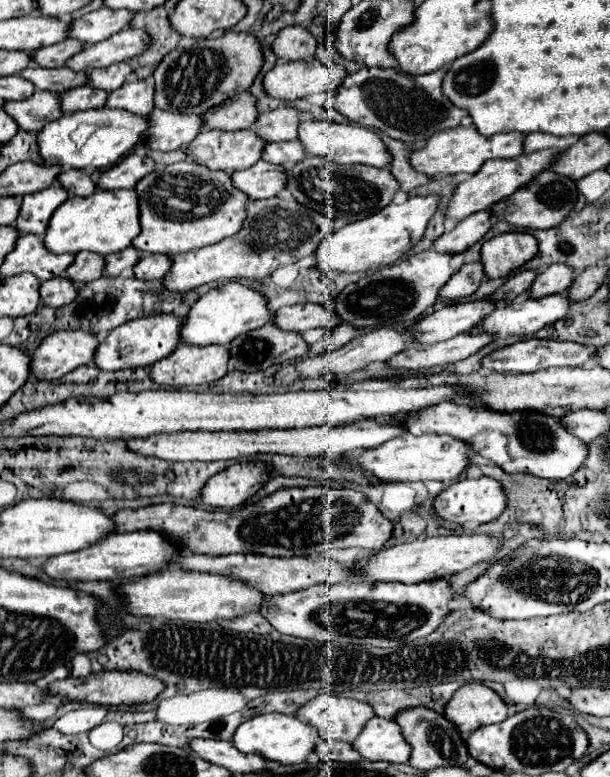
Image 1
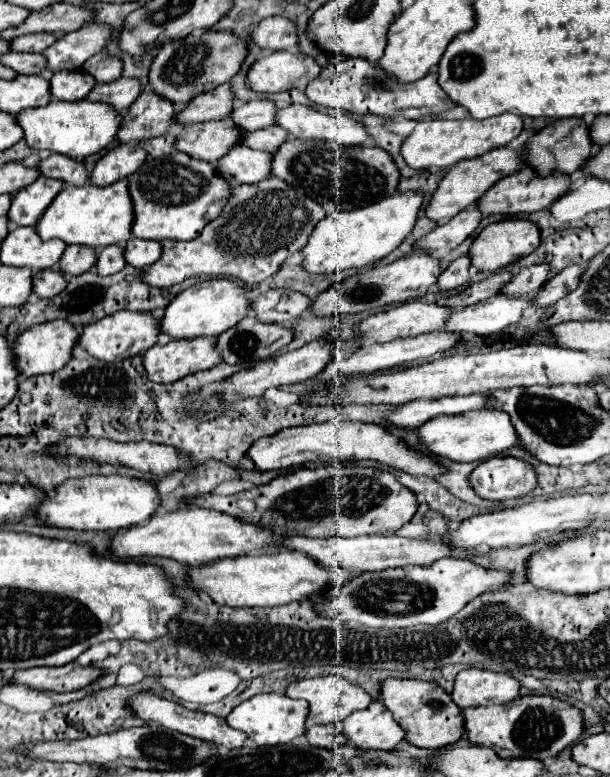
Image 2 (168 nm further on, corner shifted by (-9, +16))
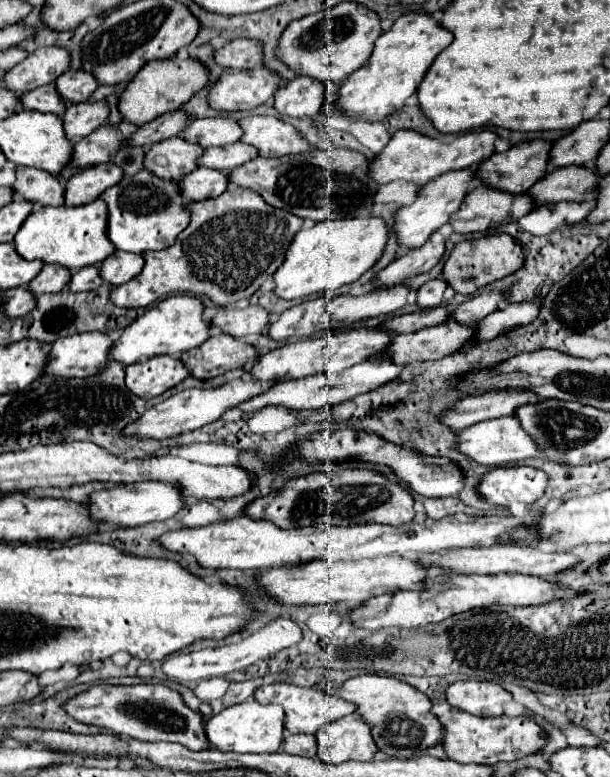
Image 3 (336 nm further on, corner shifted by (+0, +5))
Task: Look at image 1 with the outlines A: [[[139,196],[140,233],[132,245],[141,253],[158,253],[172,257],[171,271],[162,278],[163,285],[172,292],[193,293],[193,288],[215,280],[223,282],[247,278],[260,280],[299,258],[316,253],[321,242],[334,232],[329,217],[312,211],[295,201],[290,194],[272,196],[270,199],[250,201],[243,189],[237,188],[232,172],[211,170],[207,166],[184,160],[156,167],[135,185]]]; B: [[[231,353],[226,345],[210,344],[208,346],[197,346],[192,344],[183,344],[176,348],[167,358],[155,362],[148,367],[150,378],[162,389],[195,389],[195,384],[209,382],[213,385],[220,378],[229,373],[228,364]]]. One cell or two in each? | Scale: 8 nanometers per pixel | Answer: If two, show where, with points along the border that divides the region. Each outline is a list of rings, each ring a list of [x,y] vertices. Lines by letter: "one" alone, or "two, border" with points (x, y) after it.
A: two, border (250, 201), (247, 204), (247, 214), (243, 227), (233, 235), (171, 256)
B: one

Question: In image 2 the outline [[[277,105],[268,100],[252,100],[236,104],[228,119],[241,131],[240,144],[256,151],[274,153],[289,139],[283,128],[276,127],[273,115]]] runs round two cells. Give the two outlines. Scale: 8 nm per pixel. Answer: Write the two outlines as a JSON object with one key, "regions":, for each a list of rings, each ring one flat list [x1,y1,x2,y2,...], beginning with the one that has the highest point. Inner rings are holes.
{"regions":[[[268,100,246,101,236,104,234,109,229,111,228,119,231,119,241,133,261,130,274,124,273,115,277,108,274,102]],[[273,124,261,130,241,133,239,143,256,151,274,153,289,138,289,134,283,128]]]}

